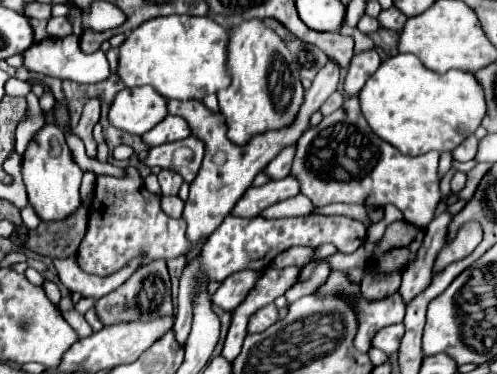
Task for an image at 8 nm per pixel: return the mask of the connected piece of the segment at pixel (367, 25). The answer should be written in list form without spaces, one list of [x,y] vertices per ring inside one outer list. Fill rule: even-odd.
[[[362,16],[360,20],[358,20],[358,26],[356,26],[360,32],[364,32],[364,34],[370,34],[370,32],[376,32],[376,30],[380,30],[380,24],[378,24],[378,20],[376,18],[370,18],[370,16]]]

